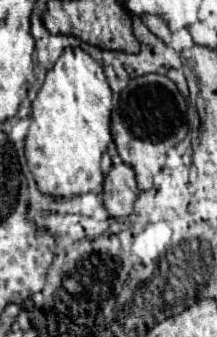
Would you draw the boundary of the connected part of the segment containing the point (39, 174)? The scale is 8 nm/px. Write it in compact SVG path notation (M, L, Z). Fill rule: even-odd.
M68 47L56 61L56 65L46 73L46 79L32 101L32 123L26 135L26 161L28 169L38 185L38 191L52 195L56 201L68 201L74 195L98 191L102 187L100 159L110 143L110 111L112 111L112 91L108 87L104 69L80 47Z

